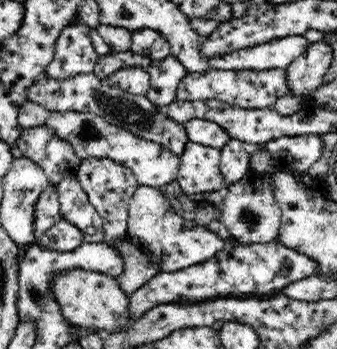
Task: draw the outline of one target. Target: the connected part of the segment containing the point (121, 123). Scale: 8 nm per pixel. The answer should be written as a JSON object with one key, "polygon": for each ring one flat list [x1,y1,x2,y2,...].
{"polygon":[[93,72,75,75,64,81,49,80,45,73,41,73,38,81,27,89,27,99,42,105,50,112,75,111,94,113,110,124,130,131,137,137,162,145,179,157,184,152,186,143,189,142,184,124,177,123,159,112,146,95,127,93,120,87,105,85]]}

